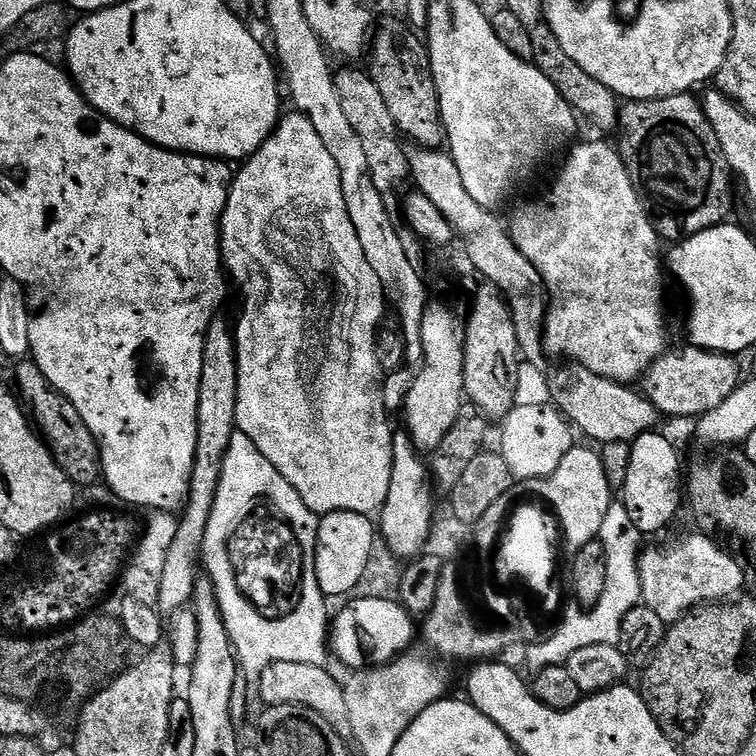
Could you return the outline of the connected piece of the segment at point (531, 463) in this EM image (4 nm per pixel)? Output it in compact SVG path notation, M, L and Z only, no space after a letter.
M516 406L508 416L503 417L504 429L500 432L498 451L506 458L513 477L517 481L530 479L543 481L558 468L562 458L574 446L573 429L555 407Z

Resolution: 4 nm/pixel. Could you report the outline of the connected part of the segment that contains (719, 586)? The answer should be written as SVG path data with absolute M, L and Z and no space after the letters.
M700 535L704 536L688 536L673 548L648 548L638 556L643 607L654 610L654 614L658 614L665 625L671 626L675 620L680 620L692 608L701 604L733 599L744 584L744 572L739 562L723 552L711 540L711 535Z

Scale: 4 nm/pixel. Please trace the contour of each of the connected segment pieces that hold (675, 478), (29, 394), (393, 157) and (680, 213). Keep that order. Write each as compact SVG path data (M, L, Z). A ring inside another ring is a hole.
M653 430L642 434L638 439L631 441L632 453L630 454L630 470L626 474L626 482L622 489L624 495L624 512L628 515L628 524L637 528L645 537L660 532L682 508L682 493L686 488L686 472L680 469L680 452L660 433L660 430Z
M24 358L17 364L20 365L16 368L15 391L23 407L30 413L39 435L51 448L56 465L63 470L66 478L70 478L72 484L81 489L88 490L92 485L101 483L100 447L96 444L94 434L90 434L90 426L82 422L82 414L78 414L71 402L48 381L35 360Z
M344 66L344 68L335 73L336 89L338 90L338 98L342 98L342 111L346 113L346 118L350 122L350 126L354 126L354 134L358 134L358 138L362 141L362 150L366 150L366 162L370 166L370 174L374 186L384 196L384 204L389 210L397 207L398 196L392 192L396 192L404 183L409 183L410 169L408 167L409 153L404 152L402 137L396 128L394 117L390 114L390 109L386 106L386 98L382 98L382 94L378 91L378 86L372 81L371 75L367 71L359 72L356 66Z
M695 95L671 96L661 100L629 100L621 107L618 151L628 168L644 209L652 218L652 228L661 241L679 242L702 230L725 223L732 208L732 188L728 185L730 172L724 163L718 138L708 124Z

